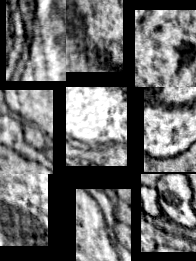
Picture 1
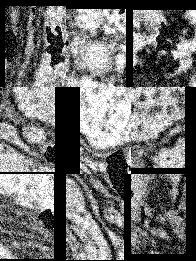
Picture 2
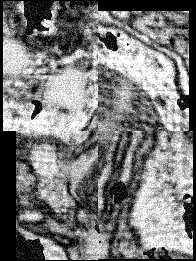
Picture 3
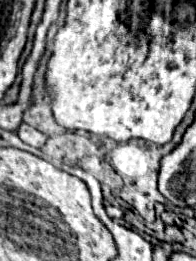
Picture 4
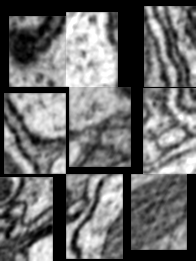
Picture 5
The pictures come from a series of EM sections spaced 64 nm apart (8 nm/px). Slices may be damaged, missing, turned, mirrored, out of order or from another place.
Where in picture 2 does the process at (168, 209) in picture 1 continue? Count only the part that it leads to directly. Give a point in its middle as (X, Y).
(161, 185)

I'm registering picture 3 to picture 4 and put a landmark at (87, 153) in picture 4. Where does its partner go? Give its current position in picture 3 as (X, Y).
(176, 30)

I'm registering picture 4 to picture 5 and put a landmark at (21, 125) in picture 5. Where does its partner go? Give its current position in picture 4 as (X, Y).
(178, 120)

